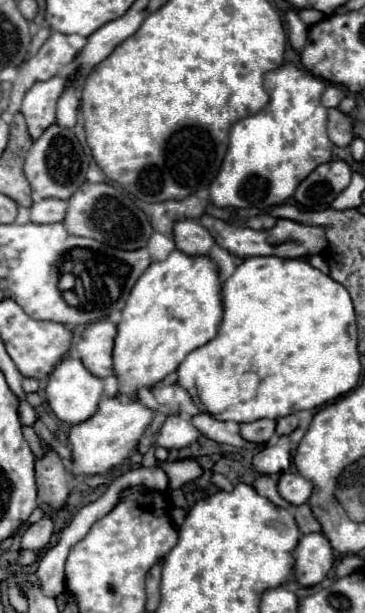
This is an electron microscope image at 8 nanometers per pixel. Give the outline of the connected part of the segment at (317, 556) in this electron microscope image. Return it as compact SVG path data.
M305 534L295 548L295 580L301 586L323 582L333 568L333 548L323 534Z

